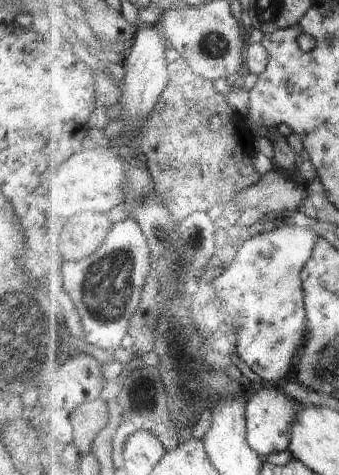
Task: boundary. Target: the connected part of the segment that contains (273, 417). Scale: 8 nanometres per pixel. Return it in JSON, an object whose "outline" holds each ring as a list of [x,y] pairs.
{"outline":[[[264,386],[252,392],[248,401],[248,438],[262,458],[276,452],[285,452],[292,447],[293,424],[297,424],[297,416],[301,416],[302,410],[301,402],[278,388]]]}

